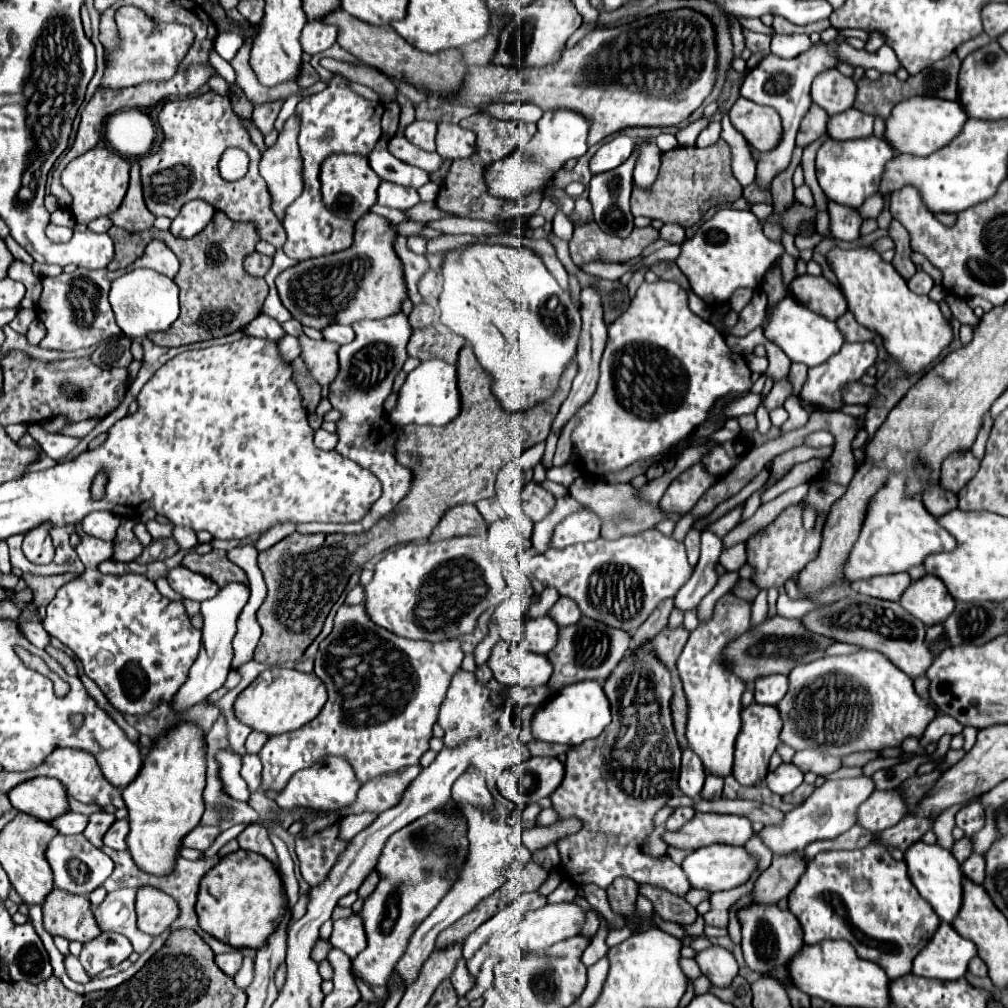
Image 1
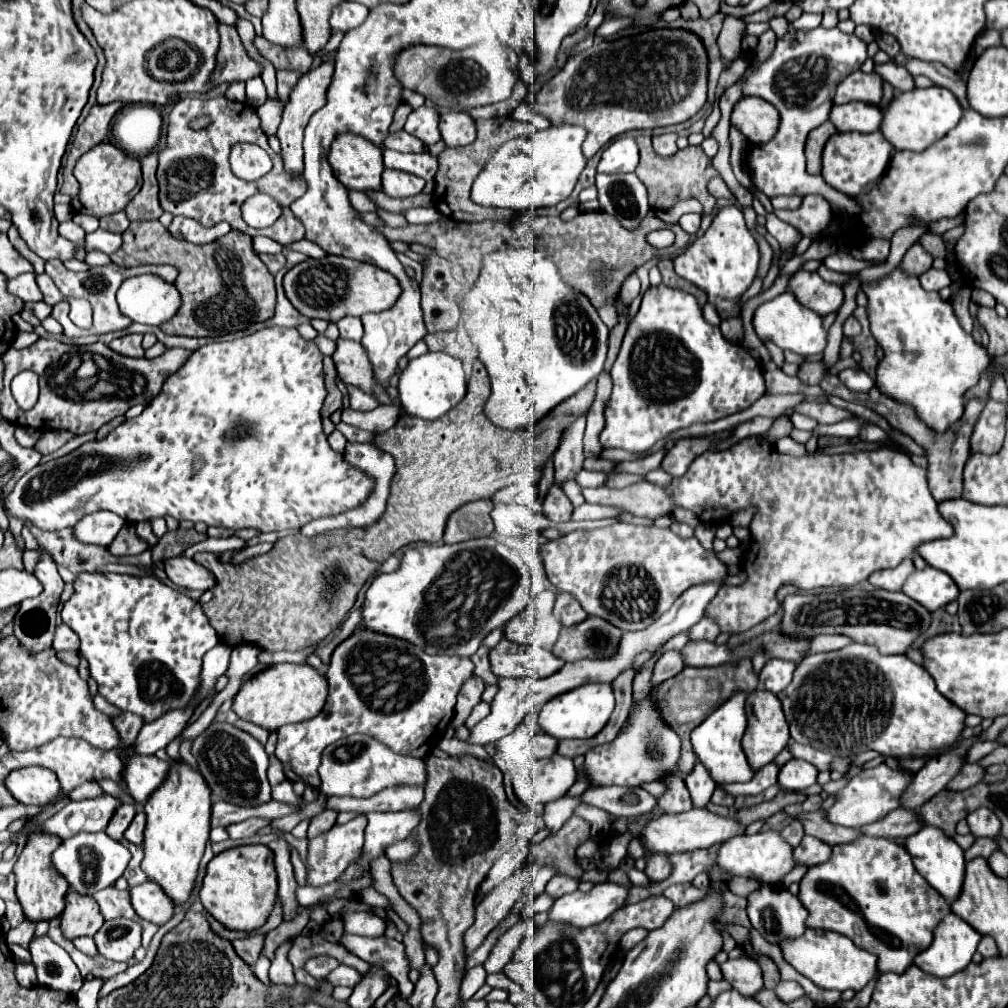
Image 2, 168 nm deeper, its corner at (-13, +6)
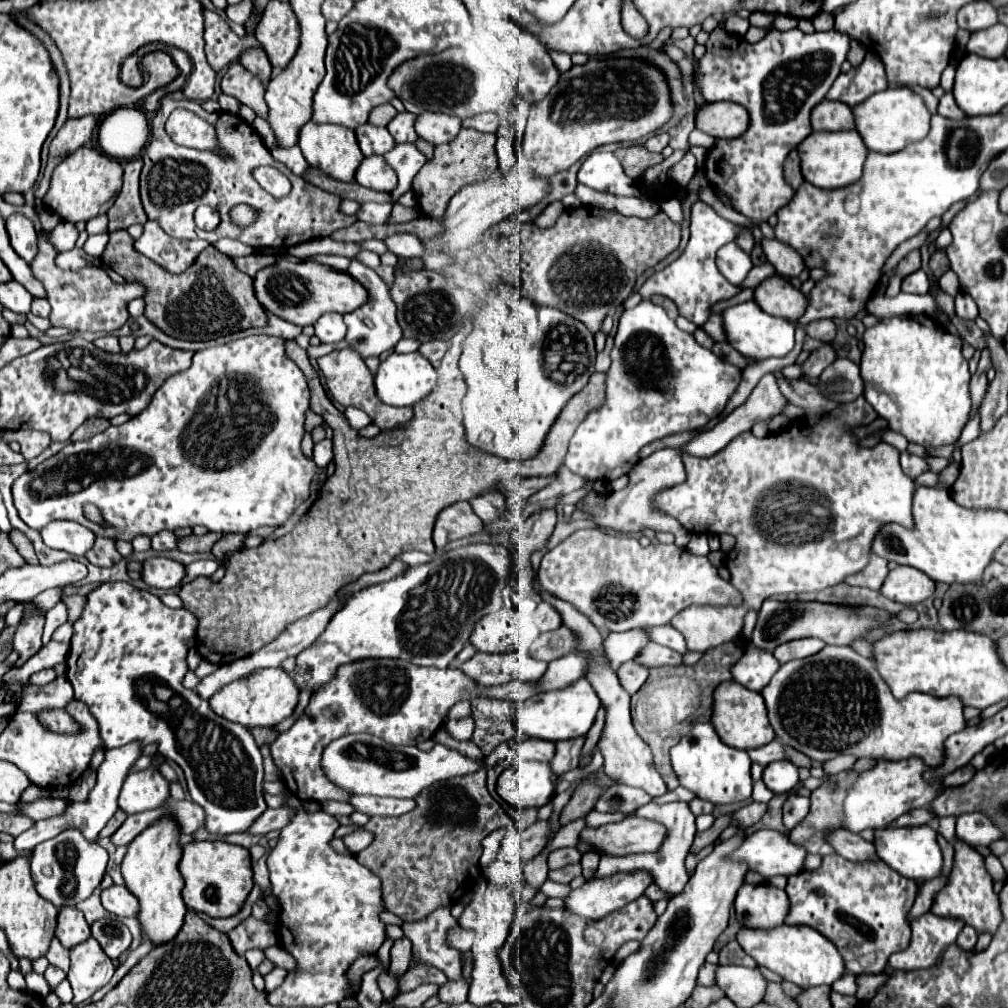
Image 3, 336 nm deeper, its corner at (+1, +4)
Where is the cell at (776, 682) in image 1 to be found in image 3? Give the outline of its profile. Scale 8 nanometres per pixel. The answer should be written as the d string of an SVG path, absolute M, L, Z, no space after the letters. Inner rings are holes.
M750 645L742 659L738 659L738 663L734 665L732 675L734 681L738 681L740 685L752 691L762 691L770 683L778 667L780 663L770 651L758 651L758 647Z

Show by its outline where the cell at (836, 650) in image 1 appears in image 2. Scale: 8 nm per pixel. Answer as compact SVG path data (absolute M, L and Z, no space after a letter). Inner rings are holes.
M820 635L814 637L812 645L810 645L810 653L820 653L820 651L836 651L842 649L844 645L850 645L852 639L844 637L844 635Z

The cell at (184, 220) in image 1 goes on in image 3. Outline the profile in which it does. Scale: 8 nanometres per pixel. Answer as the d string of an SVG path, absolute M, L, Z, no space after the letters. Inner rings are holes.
M148 221L142 237L134 241L134 249L138 253L146 255L154 263L160 263L160 267L172 275L186 271L208 245L208 241L176 241L154 221Z

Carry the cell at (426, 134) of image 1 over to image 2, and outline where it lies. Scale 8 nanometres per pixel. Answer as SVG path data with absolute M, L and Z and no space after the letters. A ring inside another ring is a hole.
M418 107L408 115L408 121L404 129L412 135L416 135L426 145L434 145L442 139L440 135L440 115L432 107Z

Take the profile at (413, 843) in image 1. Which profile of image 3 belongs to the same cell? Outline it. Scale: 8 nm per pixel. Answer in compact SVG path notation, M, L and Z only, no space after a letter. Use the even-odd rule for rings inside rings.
M358 829L356 833L350 833L350 835L344 835L344 837L342 837L344 845L346 845L348 851L354 853L354 855L358 855L362 849L366 849L366 847L372 843L372 839L374 839L374 835L368 833L368 831L364 831L364 829Z

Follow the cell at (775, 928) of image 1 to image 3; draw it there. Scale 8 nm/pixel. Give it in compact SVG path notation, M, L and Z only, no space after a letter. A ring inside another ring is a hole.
M744 883L736 895L736 917L744 927L772 929L784 923L790 901L786 891L770 885Z

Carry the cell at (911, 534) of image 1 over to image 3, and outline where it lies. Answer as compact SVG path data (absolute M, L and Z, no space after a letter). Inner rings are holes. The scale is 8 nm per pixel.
M860 397L858 401L852 401L852 403L842 403L836 407L836 411L832 413L826 413L820 417L820 421L814 425L814 427L806 427L806 419L802 421L790 421L786 425L786 429L782 431L776 431L776 433L768 433L766 437L758 439L754 437L750 431L738 435L736 439L732 439L722 451L718 451L716 455L712 457L694 457L694 455L688 455L688 453L682 453L682 461L684 461L684 467L686 467L686 475L688 479L682 483L682 485L676 485L672 489L666 489L664 493L658 495L656 499L656 505L666 511L668 515L672 515L674 519L678 519L688 531L692 533L714 533L714 535L722 535L722 533L728 533L736 539L736 545L734 545L734 551L728 553L728 569L730 569L730 575L732 575L732 585L742 593L744 597L744 603L742 607L732 607L732 605L726 605L726 607L716 607L716 605L694 605L694 607L688 607L686 611L680 611L674 619L672 619L672 625L684 635L686 639L686 647L688 651L698 651L698 653L706 653L708 649L712 647L718 647L726 641L732 641L740 635L742 631L742 625L744 625L744 615L748 609L760 609L762 601L766 597L772 597L772 595L780 595L780 593L804 593L804 591L820 591L820 589L826 589L826 587L834 587L838 583L844 581L844 577L852 575L852 573L858 573L860 569L866 567L868 563L868 557L870 557L870 545L872 545L872 539L874 535L878 533L878 529L884 525L884 523L900 523L904 527L912 527L912 495L914 495L914 487L916 483L904 475L902 467L900 467L900 451L888 443L878 443L876 447L868 449L868 447L860 447L856 435L852 433L854 427L862 425L862 423L870 423L870 421L864 421L864 417L878 417L878 413L874 411L874 407L870 407L870 403L866 403L864 397Z

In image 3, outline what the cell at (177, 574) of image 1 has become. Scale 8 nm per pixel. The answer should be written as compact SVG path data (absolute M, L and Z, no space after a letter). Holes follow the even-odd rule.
M150 557L142 561L142 581L156 589L174 589L180 587L184 577L184 565L166 559L166 557Z

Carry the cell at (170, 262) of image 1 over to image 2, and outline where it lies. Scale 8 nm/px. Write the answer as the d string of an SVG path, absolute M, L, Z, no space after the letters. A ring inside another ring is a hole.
M50 259L46 261L46 273L52 277L52 281L56 283L56 287L60 289L60 293L64 295L64 301L56 303L54 309L52 309L52 317L64 327L64 335L66 337L84 337L84 335L104 335L104 333L110 333L110 331L122 331L126 329L132 321L128 321L128 317L124 317L118 309L118 303L116 303L116 289L120 287L120 283L132 275L140 275L140 273L154 273L154 275L160 275L162 279L166 281L176 281L178 277L178 269L174 265L140 265L140 267L120 267L116 263L108 263L108 265L102 265L102 267L94 267L90 271L80 271L80 273L74 273L74 271L68 271L62 261L58 259ZM70 297L80 297L80 299L88 299L90 305L92 305L92 311L94 311L94 323L90 329L80 329L76 327L70 317L68 317L68 311L70 311L70 303L66 299Z

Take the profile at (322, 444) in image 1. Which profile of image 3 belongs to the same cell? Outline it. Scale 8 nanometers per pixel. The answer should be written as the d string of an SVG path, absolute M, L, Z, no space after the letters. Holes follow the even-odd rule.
M324 439L318 445L314 445L314 463L318 467L326 467L332 461L332 441Z

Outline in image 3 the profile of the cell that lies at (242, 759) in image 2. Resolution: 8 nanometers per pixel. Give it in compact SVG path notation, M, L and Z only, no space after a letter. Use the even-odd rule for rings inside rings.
M128 582L102 583L88 593L84 613L74 623L66 677L74 687L74 697L86 703L98 721L100 739L106 749L132 741L138 741L142 747L156 743L158 753L178 763L184 771L190 797L206 811L206 829L218 835L242 833L268 809L262 791L262 753L250 729L216 715L208 701L182 687L182 679L188 673L186 641L196 635L196 625L198 621L190 611L170 609L156 595L140 591Z

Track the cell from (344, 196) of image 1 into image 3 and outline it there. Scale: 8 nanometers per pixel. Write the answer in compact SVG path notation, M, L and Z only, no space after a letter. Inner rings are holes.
M308 121L300 129L298 147L302 149L304 159L312 167L320 169L322 173L326 173L326 175L330 175L338 181L346 181L346 183L354 181L356 169L358 169L358 165L362 163L362 157L364 157L352 129L346 129L346 127L340 127L340 125L318 125L314 121Z

